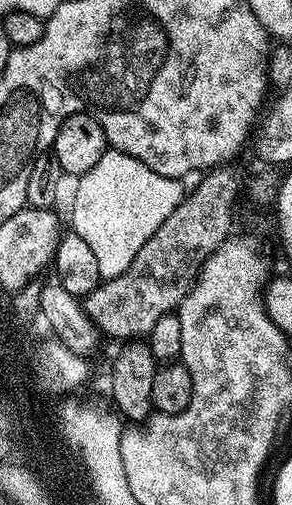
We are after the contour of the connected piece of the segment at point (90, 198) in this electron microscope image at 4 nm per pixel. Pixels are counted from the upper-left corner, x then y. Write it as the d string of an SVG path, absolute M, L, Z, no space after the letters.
M107 148L104 156L100 156L100 160L96 160L91 170L81 175L77 182L74 203L70 206L70 222L74 225L71 227L73 233L78 234L80 240L85 240L88 248L92 248L100 264L103 279L120 276L120 272L124 272L128 264L136 260L136 252L140 252L152 232L156 232L156 228L160 228L160 224L164 224L164 220L172 216L184 197L183 183L179 179L160 176L160 172L152 172L152 168L148 168L140 160L113 148Z

